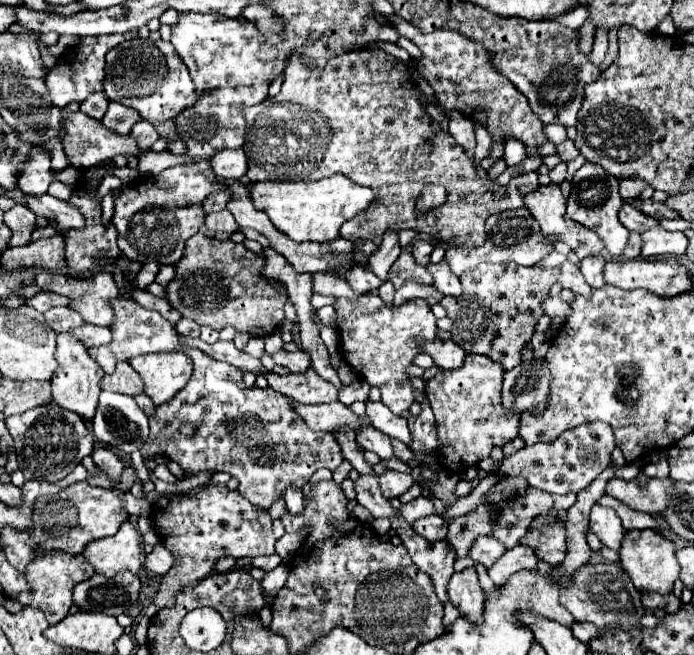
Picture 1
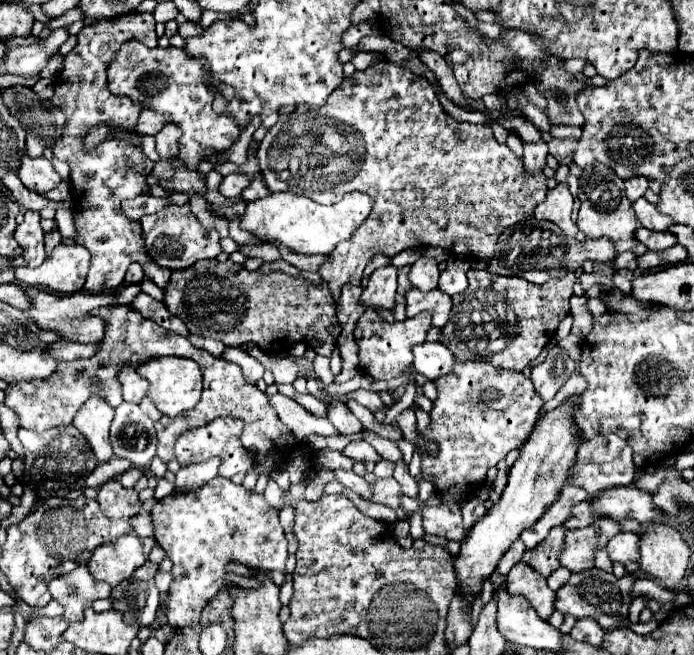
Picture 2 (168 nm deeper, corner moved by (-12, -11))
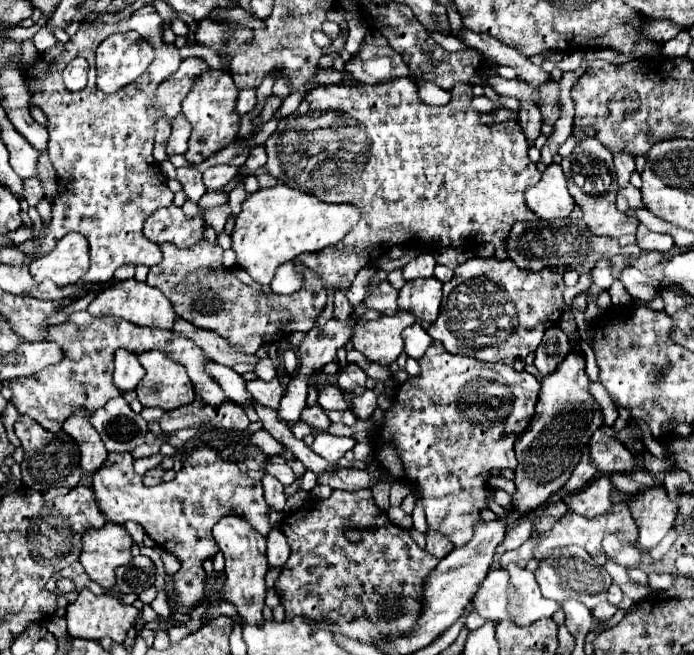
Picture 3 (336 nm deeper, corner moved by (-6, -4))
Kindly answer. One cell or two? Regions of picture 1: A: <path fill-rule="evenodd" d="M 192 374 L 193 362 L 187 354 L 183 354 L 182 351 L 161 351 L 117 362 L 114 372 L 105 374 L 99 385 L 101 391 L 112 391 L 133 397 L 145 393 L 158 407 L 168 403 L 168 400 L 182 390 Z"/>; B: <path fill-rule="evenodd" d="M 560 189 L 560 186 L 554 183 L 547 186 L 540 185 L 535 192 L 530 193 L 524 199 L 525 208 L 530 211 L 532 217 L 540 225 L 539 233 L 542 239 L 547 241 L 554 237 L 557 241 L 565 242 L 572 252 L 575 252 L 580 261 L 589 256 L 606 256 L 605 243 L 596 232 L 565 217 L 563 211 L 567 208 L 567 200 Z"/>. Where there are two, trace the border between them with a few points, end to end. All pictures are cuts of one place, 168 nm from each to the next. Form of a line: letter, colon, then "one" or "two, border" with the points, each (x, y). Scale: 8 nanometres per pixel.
A: two, border (128, 361), (142, 382), (143, 392)
B: one

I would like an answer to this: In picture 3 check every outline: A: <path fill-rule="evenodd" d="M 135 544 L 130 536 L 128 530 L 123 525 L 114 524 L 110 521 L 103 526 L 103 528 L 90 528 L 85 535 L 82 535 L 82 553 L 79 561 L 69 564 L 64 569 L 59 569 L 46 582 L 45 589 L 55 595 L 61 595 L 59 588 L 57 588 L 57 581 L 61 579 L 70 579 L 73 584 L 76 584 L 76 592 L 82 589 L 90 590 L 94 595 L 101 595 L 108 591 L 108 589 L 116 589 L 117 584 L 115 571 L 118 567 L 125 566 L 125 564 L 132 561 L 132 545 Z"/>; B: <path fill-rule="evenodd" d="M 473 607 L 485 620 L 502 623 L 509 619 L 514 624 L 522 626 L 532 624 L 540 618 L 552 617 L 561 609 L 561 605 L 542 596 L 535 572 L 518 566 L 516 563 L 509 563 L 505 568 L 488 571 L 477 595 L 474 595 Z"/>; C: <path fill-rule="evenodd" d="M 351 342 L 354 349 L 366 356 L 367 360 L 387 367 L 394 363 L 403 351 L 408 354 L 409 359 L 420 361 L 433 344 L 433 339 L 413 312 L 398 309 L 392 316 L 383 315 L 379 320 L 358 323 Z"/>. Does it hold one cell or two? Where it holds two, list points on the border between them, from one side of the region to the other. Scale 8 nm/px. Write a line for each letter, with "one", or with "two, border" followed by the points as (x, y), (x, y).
A: two, border (79, 561), (85, 573), (104, 591)
B: two, border (505, 568), (509, 575), (509, 618)
C: two, border (418, 321), (416, 320), (408, 325), (401, 332), (404, 350)

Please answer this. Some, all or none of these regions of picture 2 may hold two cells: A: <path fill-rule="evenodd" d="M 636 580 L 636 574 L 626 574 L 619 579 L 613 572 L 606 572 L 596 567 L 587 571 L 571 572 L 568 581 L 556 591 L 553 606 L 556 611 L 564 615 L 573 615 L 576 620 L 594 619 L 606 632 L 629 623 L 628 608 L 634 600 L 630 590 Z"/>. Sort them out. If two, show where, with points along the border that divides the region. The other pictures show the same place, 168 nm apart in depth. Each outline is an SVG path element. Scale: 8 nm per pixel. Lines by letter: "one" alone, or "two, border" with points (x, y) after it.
A: one

